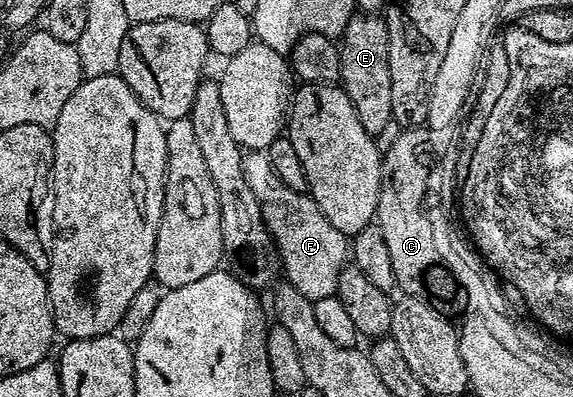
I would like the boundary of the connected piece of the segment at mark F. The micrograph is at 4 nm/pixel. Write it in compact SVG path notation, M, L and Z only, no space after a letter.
M266 150L246 151L243 155L243 171L253 196L257 196L261 204L267 231L279 247L281 270L286 281L312 302L336 297L339 277L349 262L348 235L342 234L333 228L333 224L329 224L329 220L325 220L310 193L289 188L289 184L277 176Z

